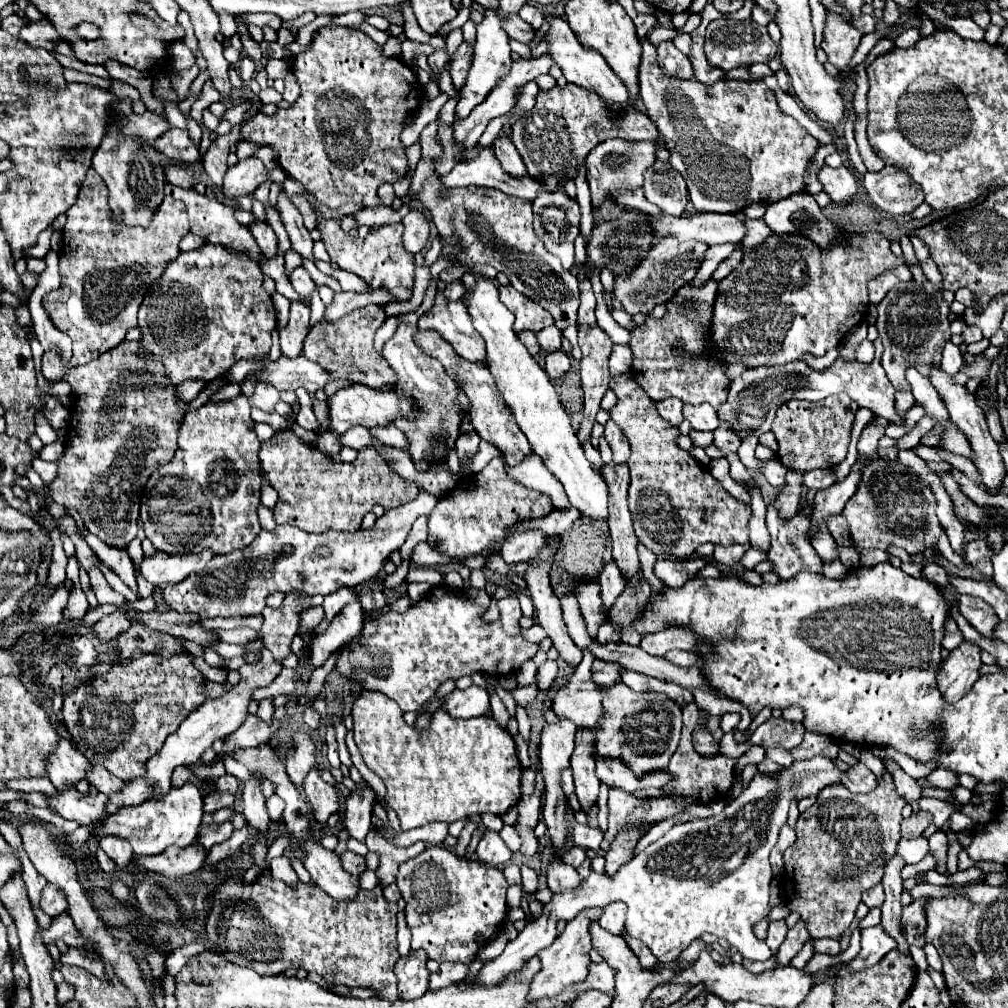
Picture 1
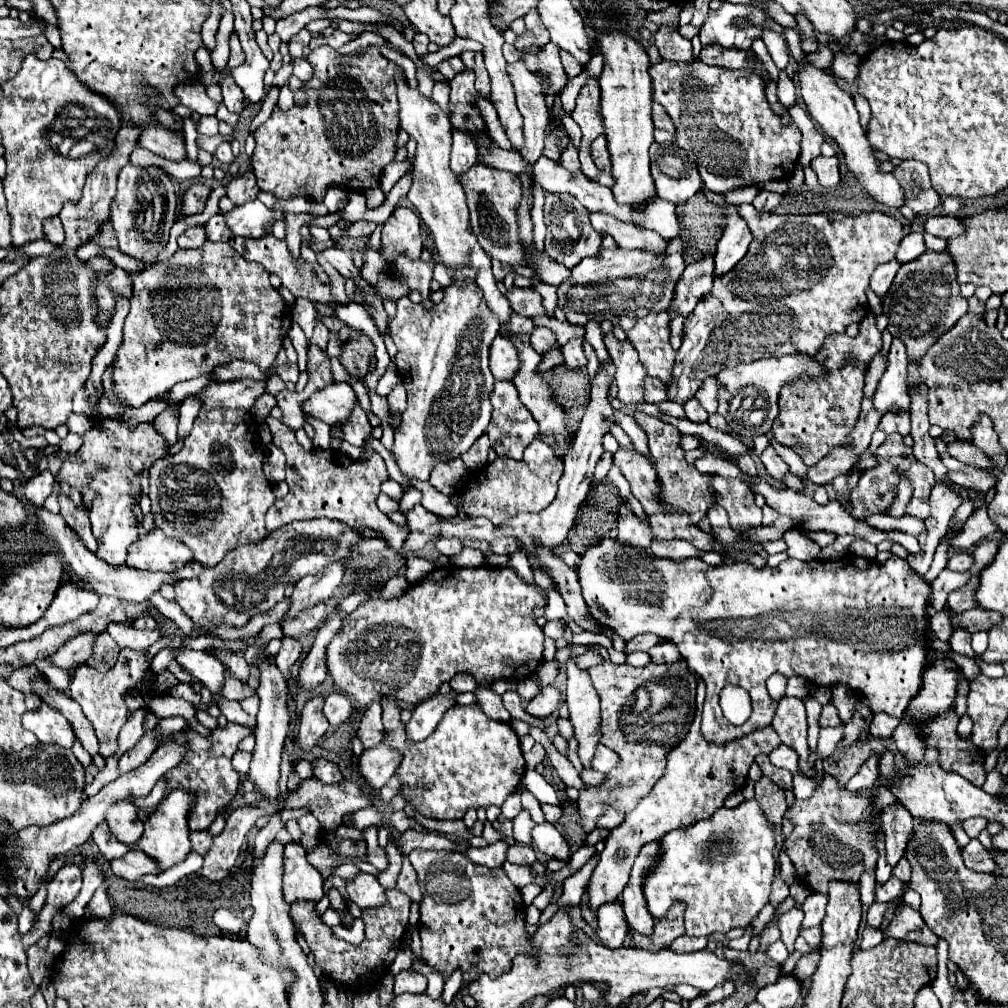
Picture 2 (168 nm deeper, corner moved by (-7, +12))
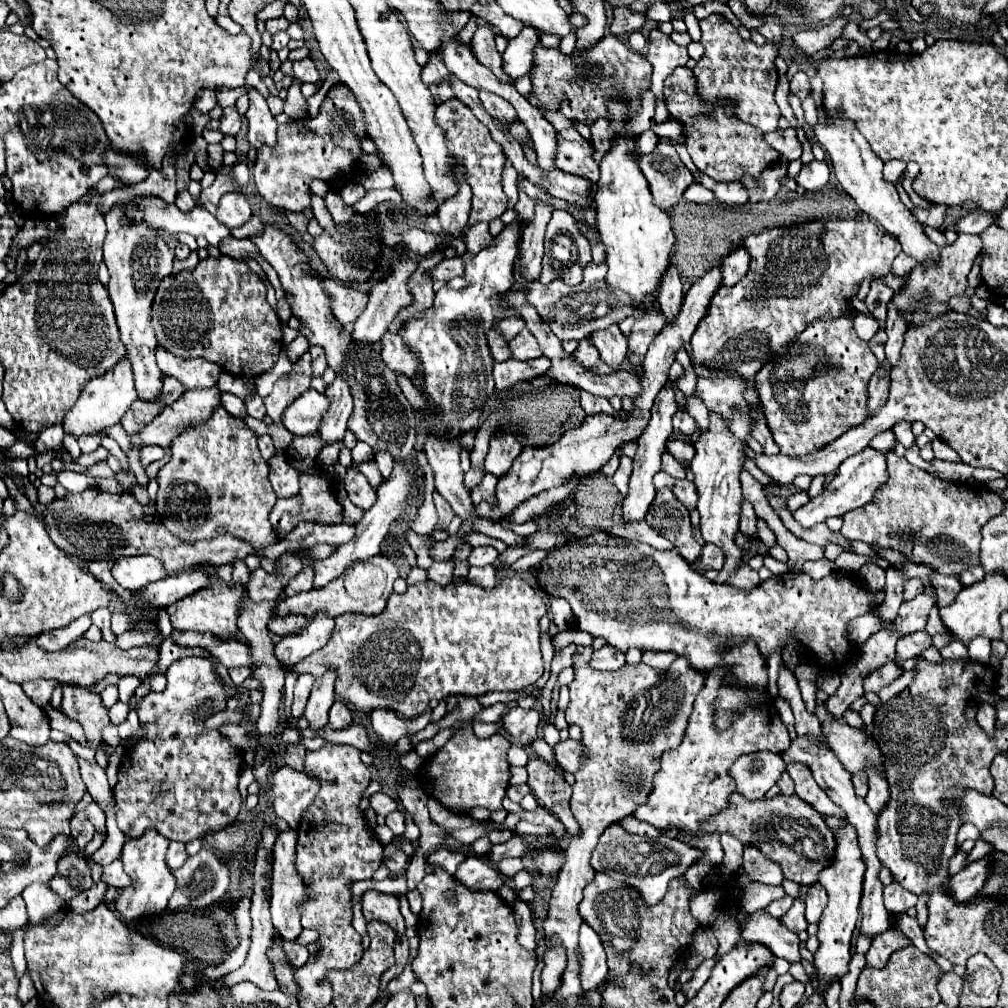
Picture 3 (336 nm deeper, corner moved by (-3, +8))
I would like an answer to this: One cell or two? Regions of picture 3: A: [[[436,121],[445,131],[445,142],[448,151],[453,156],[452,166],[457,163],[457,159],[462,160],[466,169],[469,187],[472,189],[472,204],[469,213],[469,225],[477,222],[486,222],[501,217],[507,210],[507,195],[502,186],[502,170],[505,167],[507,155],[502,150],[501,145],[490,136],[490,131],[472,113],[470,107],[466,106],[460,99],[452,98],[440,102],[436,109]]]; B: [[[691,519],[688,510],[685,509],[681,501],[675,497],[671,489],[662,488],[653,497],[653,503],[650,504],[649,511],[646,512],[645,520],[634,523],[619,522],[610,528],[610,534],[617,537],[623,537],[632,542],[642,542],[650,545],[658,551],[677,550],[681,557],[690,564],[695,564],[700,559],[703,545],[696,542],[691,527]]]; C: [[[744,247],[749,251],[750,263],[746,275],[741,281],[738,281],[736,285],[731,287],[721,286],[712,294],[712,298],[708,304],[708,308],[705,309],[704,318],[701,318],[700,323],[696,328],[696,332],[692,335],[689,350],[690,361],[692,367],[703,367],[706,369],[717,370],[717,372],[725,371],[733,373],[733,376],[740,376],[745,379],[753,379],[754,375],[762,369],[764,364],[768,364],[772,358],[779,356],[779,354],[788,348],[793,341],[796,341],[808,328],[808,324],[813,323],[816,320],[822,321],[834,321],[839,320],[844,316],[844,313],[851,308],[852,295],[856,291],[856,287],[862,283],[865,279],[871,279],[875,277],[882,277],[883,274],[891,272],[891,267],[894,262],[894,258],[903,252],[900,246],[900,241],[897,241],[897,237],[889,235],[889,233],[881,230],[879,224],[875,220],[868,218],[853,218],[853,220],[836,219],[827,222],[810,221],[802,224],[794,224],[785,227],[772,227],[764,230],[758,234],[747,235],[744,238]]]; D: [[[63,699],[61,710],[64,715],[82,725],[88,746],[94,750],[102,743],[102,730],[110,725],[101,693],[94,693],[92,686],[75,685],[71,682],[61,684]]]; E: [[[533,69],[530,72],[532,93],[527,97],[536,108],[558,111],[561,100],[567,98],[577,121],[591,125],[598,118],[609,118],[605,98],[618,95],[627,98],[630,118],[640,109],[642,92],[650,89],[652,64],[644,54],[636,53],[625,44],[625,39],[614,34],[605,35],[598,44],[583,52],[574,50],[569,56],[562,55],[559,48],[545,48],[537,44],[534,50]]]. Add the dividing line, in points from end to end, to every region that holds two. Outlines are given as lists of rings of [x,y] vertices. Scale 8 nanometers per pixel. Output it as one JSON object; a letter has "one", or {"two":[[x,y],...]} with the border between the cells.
{"A":"one","B":{"two":[[645,519],[661,534],[677,549]]},"C":"one","D":"one","E":"one"}

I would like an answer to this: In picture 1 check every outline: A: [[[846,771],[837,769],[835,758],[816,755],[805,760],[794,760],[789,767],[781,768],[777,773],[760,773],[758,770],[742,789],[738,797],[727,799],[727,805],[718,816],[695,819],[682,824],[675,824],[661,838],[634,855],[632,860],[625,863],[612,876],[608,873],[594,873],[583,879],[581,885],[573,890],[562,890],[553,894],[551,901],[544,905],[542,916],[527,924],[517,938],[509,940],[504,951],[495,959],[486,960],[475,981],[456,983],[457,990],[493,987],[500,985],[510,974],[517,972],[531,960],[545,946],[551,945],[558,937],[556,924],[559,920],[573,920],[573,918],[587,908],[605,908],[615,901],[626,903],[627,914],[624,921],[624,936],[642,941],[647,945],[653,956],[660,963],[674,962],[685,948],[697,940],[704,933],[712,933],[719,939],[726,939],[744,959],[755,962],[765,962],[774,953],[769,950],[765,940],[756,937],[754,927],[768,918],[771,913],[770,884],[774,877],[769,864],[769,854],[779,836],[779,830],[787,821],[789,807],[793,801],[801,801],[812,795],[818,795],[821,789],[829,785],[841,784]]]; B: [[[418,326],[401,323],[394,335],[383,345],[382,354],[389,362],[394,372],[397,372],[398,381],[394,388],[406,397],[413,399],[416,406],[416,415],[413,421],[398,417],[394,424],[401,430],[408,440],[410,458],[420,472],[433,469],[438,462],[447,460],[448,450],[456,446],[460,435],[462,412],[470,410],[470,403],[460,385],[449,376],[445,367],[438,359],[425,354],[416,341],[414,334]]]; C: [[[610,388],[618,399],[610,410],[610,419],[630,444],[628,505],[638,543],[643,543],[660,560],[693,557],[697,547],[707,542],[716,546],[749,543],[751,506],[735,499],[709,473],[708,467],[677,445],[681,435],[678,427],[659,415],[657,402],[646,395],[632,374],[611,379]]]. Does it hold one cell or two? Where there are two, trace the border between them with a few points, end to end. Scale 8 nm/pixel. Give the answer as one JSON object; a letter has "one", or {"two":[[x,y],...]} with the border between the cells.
{"A":"one","B":"one","C":"one"}

